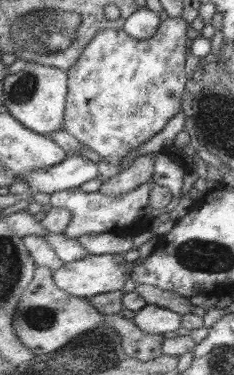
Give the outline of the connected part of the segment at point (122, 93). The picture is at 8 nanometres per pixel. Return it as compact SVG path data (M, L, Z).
M167 18L146 40L129 37L122 29L98 31L80 56L67 69L67 96L61 130L70 134L85 149L95 152L106 163L119 165L130 151L160 132L181 109L181 98L189 83L184 71L186 30L189 24L182 18Z

